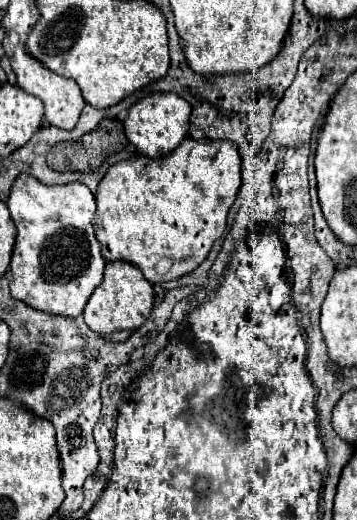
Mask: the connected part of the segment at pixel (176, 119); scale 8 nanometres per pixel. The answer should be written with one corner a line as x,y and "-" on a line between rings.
156,92
138,100
130,108
128,118
124,120
128,140
136,146
139,155
148,158
162,158
170,154
188,136
188,128
190,128
190,104
176,94
164,92

